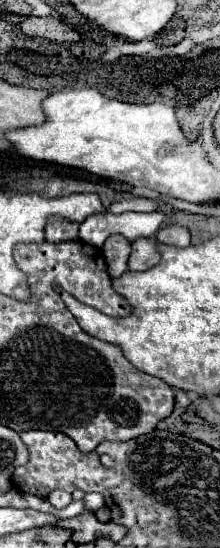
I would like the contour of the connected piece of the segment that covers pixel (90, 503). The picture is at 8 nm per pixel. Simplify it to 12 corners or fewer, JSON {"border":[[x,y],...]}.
{"border":[[86,493],[86,509],[96,512],[105,505],[99,493]]}

